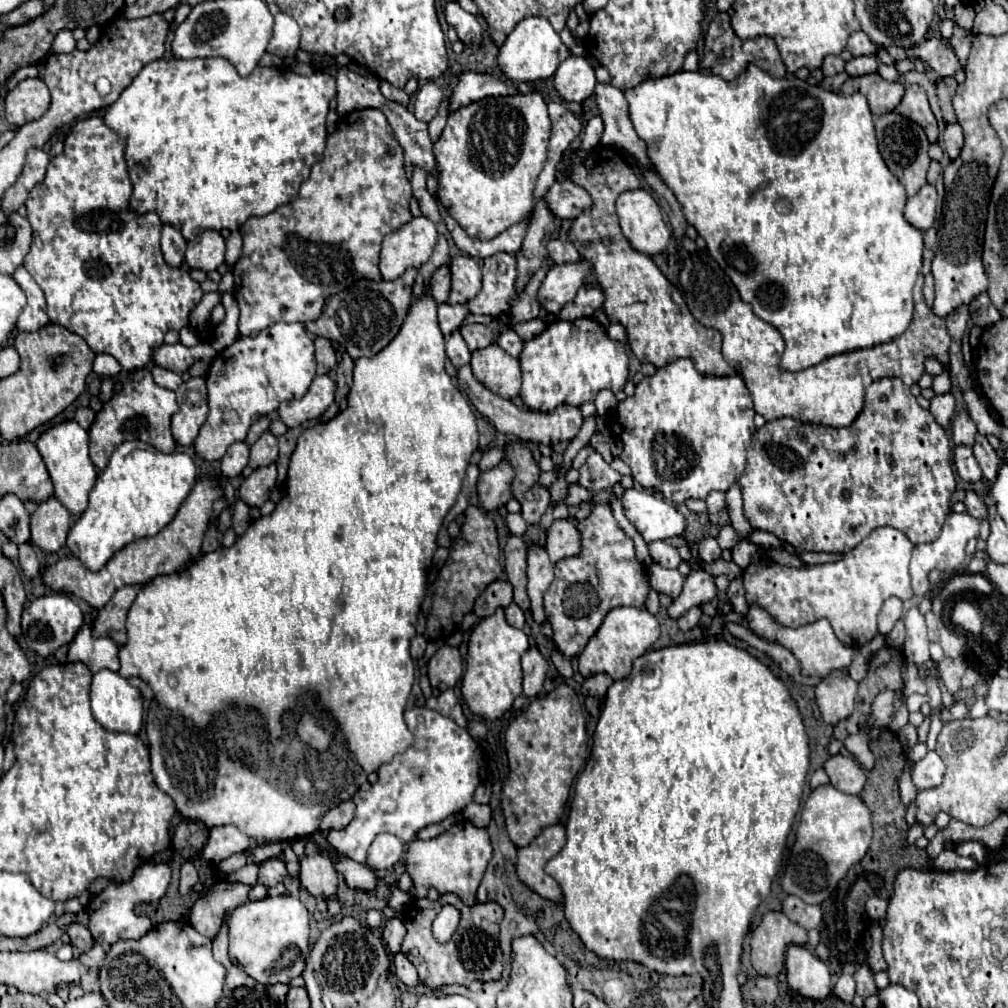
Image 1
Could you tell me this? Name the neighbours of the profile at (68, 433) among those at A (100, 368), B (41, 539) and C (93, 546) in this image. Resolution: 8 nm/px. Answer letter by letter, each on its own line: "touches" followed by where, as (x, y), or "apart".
A: apart
B: touches (63, 504)
C: touches (88, 495)

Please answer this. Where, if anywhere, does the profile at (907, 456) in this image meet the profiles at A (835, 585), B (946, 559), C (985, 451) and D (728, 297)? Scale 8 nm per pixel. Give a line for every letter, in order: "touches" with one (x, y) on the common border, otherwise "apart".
A: touches (878, 527)
B: touches (939, 532)
C: apart
D: touches (854, 419)

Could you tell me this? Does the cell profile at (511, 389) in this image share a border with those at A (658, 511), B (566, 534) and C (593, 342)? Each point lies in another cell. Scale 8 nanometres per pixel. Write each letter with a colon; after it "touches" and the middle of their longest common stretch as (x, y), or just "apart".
A: apart
B: apart
C: touches (520, 376)

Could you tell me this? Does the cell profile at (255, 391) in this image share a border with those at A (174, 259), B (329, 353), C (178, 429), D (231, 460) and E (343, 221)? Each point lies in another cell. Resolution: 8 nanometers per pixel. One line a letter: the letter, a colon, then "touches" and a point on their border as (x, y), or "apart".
A: apart
B: touches (315, 355)
C: touches (208, 411)
D: touches (229, 446)
E: touches (271, 325)

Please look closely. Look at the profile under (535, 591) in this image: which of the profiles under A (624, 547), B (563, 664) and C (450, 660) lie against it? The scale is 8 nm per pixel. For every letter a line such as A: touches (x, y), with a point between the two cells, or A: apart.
A: touches (545, 592)
B: apart
C: apart

